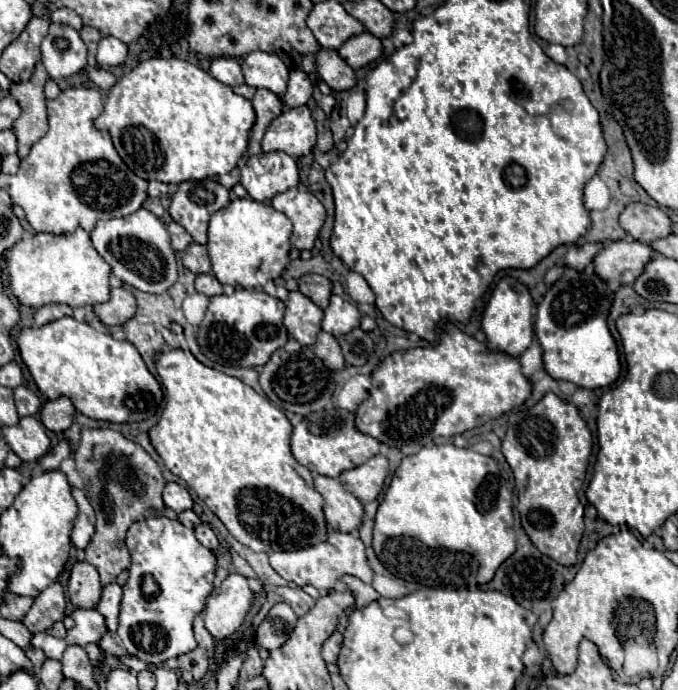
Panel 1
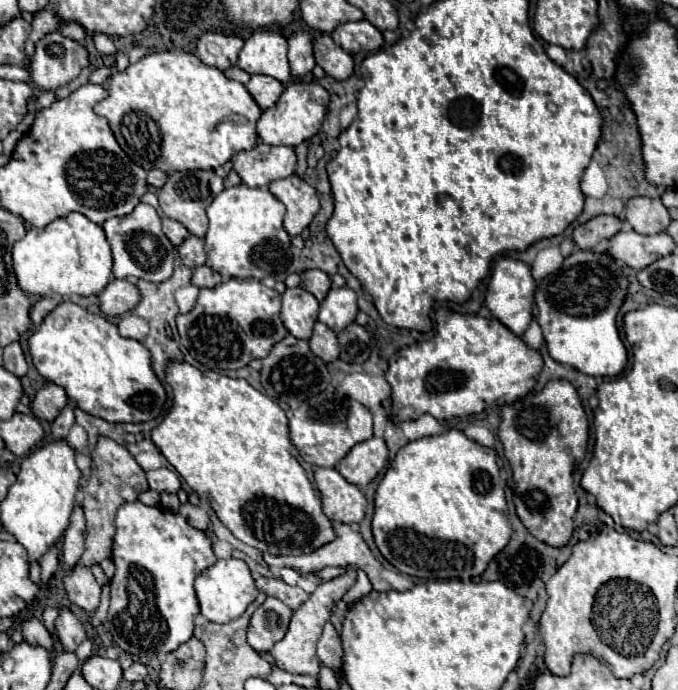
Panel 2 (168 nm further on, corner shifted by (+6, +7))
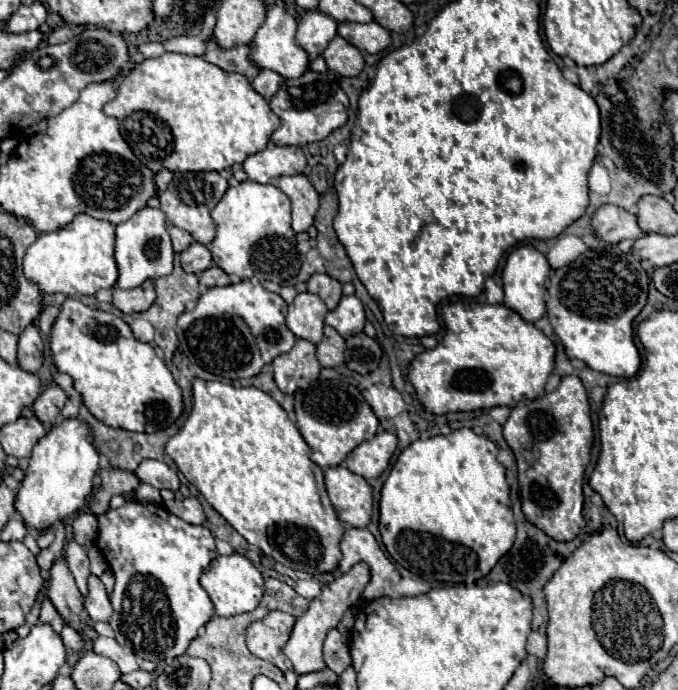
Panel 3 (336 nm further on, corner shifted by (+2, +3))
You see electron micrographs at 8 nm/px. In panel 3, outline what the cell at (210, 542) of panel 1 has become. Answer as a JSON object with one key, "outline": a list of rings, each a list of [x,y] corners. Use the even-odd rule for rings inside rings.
{"outline":[[[184,498],[182,502],[174,502],[170,506],[170,512],[180,516],[182,520],[186,520],[188,524],[204,524],[206,522],[206,514],[202,510],[202,504],[196,498]]]}

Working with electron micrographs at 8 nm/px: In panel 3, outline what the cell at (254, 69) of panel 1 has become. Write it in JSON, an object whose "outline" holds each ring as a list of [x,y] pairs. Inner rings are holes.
{"outline":[[[272,6],[266,14],[266,22],[260,26],[260,30],[256,32],[252,44],[250,44],[250,62],[258,68],[258,70],[272,70],[284,78],[298,78],[306,72],[310,60],[306,56],[306,52],[296,44],[294,40],[296,34],[296,20],[294,16],[290,16],[286,10],[282,10],[280,6]]]}

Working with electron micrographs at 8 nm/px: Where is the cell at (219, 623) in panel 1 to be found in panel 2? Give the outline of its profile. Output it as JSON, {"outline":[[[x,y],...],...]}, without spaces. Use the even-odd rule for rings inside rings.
{"outline":[[[228,558],[228,560],[216,560],[210,568],[206,568],[194,582],[198,600],[200,600],[200,612],[212,622],[226,624],[240,614],[244,614],[246,606],[256,600],[258,588],[254,584],[254,578],[250,574],[250,568],[244,560]]]}

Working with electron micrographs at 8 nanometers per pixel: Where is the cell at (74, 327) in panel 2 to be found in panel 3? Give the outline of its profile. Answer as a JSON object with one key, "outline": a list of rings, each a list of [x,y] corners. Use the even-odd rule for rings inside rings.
{"outline":[[[66,298],[50,332],[50,350],[58,372],[74,380],[74,388],[82,394],[90,414],[106,426],[132,432],[156,432],[174,424],[182,412],[182,390],[174,382],[164,360],[158,358],[150,344],[136,340],[130,326],[114,314],[88,308],[78,298]]]}

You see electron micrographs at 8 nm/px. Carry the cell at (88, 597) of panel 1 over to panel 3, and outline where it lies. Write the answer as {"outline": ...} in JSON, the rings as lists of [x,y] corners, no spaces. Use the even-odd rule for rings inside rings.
{"outline":[[[98,576],[88,578],[88,594],[84,598],[84,610],[88,612],[92,622],[108,622],[108,618],[112,616],[108,594]]]}

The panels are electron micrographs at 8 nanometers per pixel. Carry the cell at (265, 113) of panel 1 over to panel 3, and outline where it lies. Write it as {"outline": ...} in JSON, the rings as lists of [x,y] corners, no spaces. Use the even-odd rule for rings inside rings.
{"outline":[[[260,70],[260,74],[252,80],[254,90],[266,100],[270,100],[280,90],[282,84],[284,84],[284,78],[278,76],[276,72],[270,72],[270,70]]]}

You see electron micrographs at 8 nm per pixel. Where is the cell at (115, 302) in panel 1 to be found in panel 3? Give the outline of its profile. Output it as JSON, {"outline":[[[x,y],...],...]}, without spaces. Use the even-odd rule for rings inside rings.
{"outline":[[[146,280],[144,284],[136,286],[136,288],[130,288],[130,290],[114,288],[114,296],[112,296],[114,308],[118,308],[124,314],[144,312],[146,308],[152,306],[154,300],[156,300],[156,292],[154,292],[152,280]]]}

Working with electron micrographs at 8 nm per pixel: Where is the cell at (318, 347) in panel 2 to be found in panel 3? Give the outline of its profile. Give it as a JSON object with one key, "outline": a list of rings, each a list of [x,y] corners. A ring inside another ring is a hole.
{"outline":[[[324,326],[324,338],[316,346],[316,358],[322,366],[334,368],[344,362],[344,338],[330,326]]]}

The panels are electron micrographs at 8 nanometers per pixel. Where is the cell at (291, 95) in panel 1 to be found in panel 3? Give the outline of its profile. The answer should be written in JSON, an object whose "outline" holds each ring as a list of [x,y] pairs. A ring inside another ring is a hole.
{"outline":[[[318,10],[306,12],[298,22],[296,42],[308,54],[308,58],[314,60],[322,54],[326,44],[336,36],[336,26],[338,26],[336,20]]]}

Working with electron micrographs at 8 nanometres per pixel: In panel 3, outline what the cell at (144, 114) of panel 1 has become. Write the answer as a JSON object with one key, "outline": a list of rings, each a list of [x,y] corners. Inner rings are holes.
{"outline":[[[172,52],[148,58],[138,64],[132,74],[124,76],[118,84],[116,98],[104,106],[104,114],[118,118],[122,138],[130,144],[134,156],[152,172],[160,172],[162,168],[170,172],[228,170],[264,150],[274,128],[278,128],[278,116],[274,116],[268,102],[254,92],[246,76],[224,72],[200,56]]]}

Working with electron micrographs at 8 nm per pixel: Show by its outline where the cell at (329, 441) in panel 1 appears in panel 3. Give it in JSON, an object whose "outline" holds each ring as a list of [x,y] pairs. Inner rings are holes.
{"outline":[[[322,380],[306,392],[294,394],[296,426],[311,448],[311,460],[320,468],[335,467],[362,442],[372,440],[378,432],[378,418],[362,400],[356,386],[336,380]]]}

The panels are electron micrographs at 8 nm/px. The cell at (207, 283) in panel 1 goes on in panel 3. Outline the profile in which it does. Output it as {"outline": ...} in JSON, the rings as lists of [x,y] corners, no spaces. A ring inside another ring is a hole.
{"outline":[[[210,266],[208,270],[204,270],[200,274],[200,286],[204,286],[204,288],[228,286],[228,284],[230,284],[230,276],[226,272],[222,272],[222,268],[218,268],[218,266]]]}

